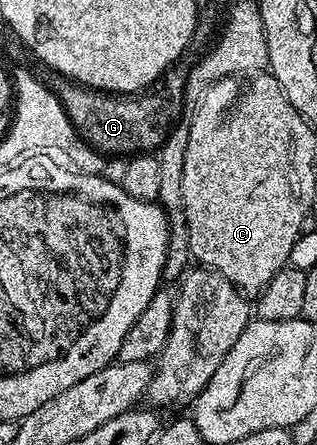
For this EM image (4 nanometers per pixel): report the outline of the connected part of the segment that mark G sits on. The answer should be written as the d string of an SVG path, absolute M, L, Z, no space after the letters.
M175 65L155 89L147 89L143 97L99 97L96 92L88 92L88 89L75 89L68 81L59 81L58 77L46 76L45 84L51 90L51 94L63 105L67 120L73 123L73 127L79 133L79 138L86 145L92 145L98 153L112 155L111 153L127 153L126 155L150 154L158 150L159 146L167 140L171 130L175 128L179 117L183 113L183 101L188 100L187 76L191 69L183 69L183 65Z

